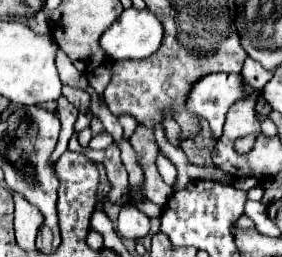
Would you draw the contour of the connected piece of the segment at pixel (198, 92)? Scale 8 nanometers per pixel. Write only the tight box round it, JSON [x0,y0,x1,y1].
[186,74,244,140]

